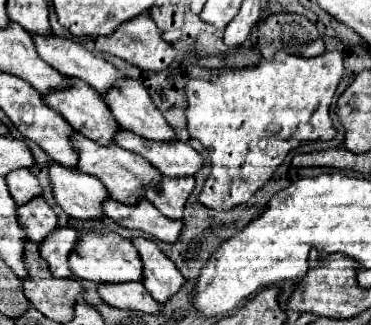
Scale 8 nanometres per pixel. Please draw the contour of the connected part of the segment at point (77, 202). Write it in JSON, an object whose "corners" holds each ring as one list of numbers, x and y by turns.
{"corners":[[49,161,47,175,57,205,75,219,101,219,101,203,109,197,105,185,73,167,61,167]]}

